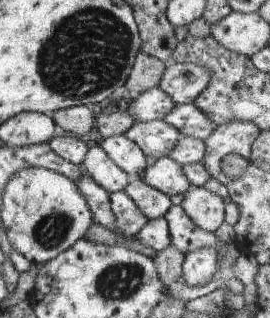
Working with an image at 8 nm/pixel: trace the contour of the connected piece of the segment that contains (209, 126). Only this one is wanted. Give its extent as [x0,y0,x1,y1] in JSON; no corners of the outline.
[163,104,215,141]

